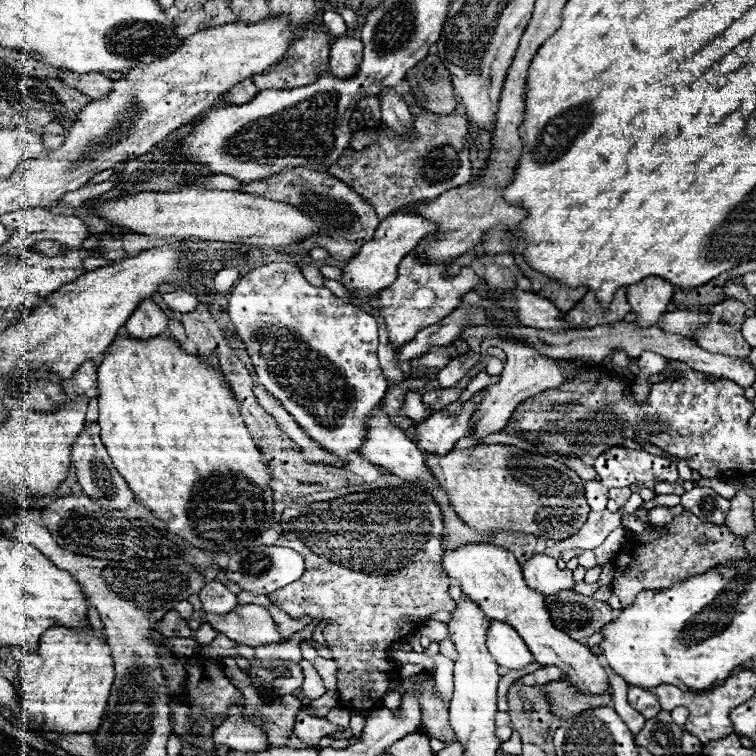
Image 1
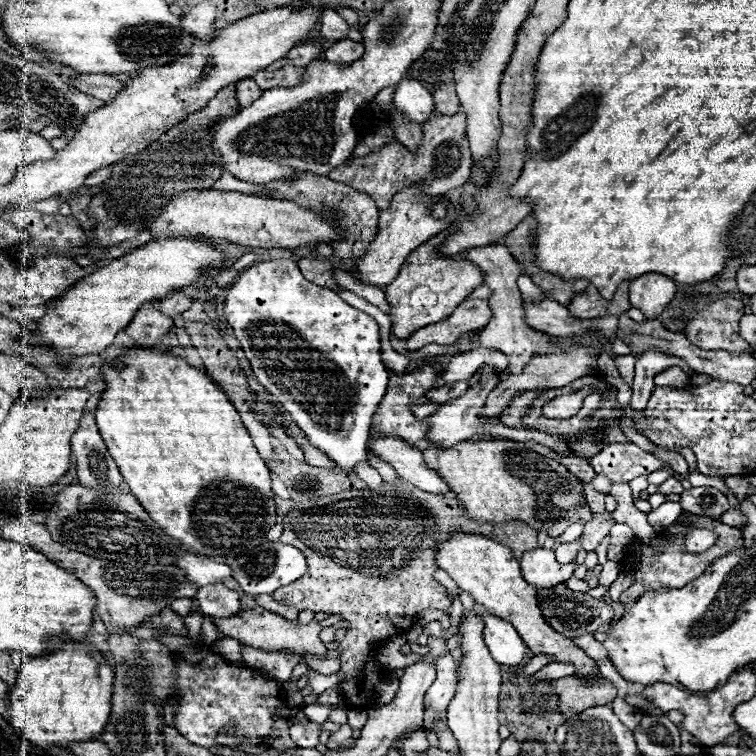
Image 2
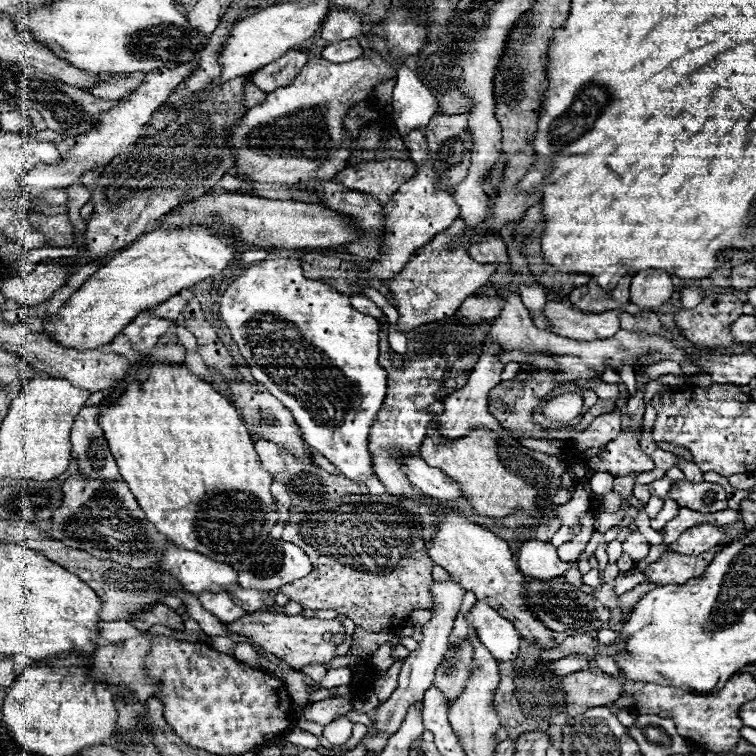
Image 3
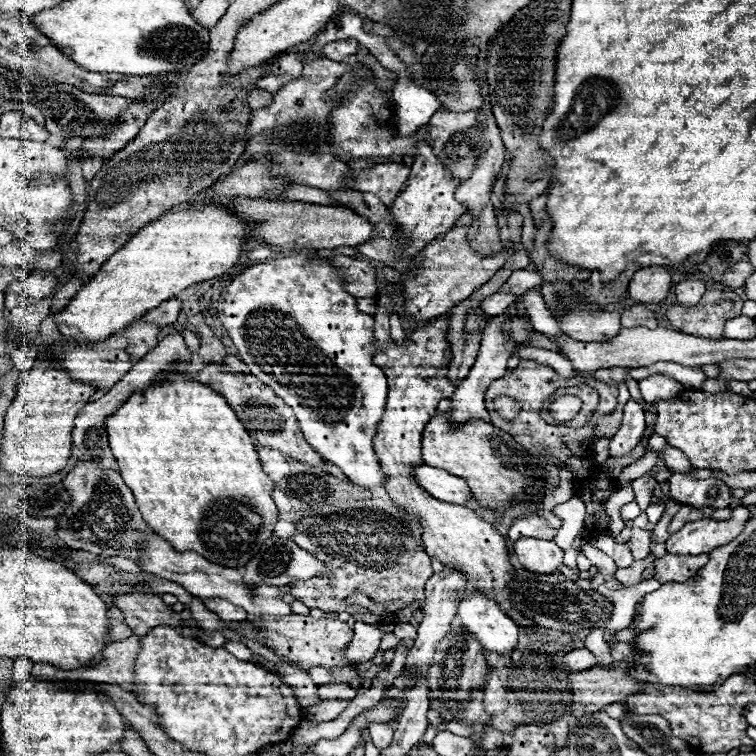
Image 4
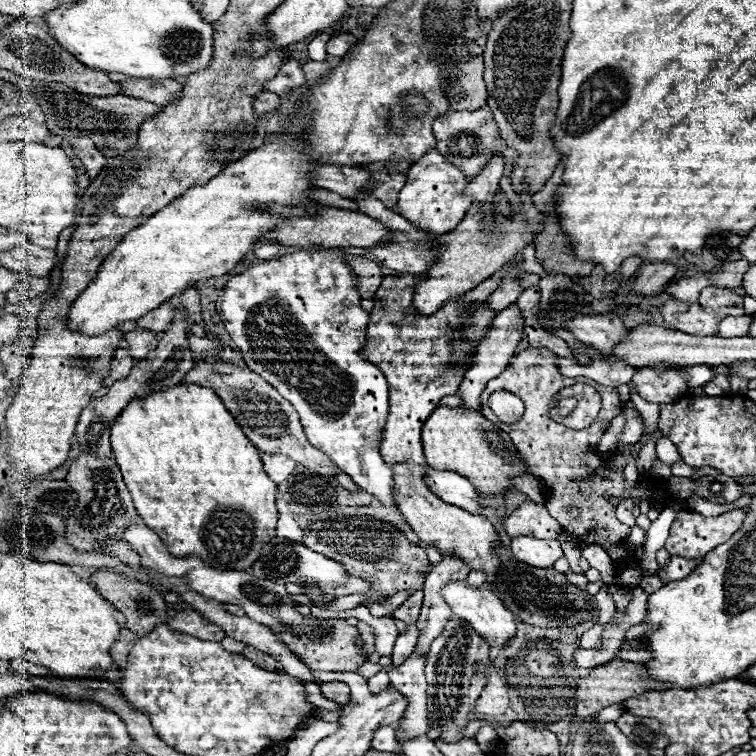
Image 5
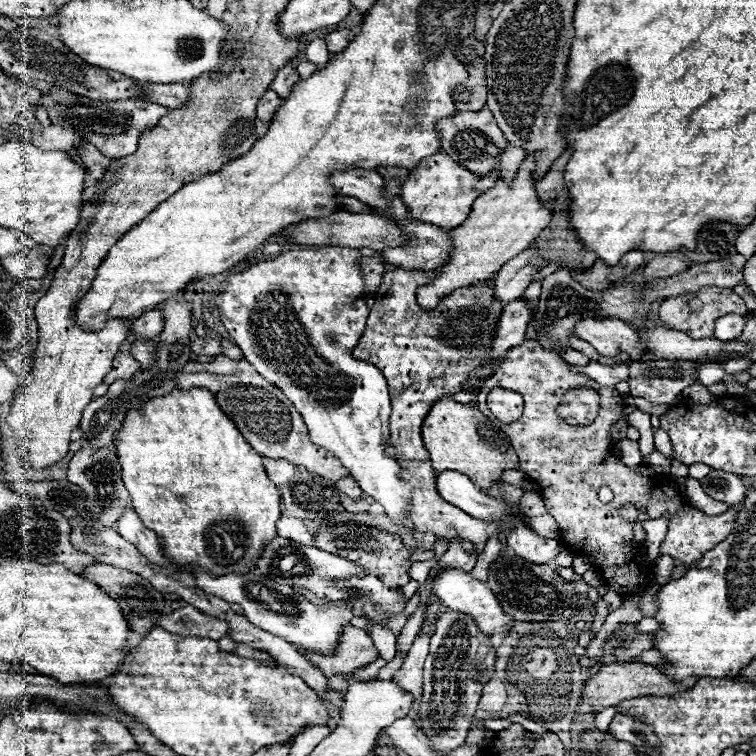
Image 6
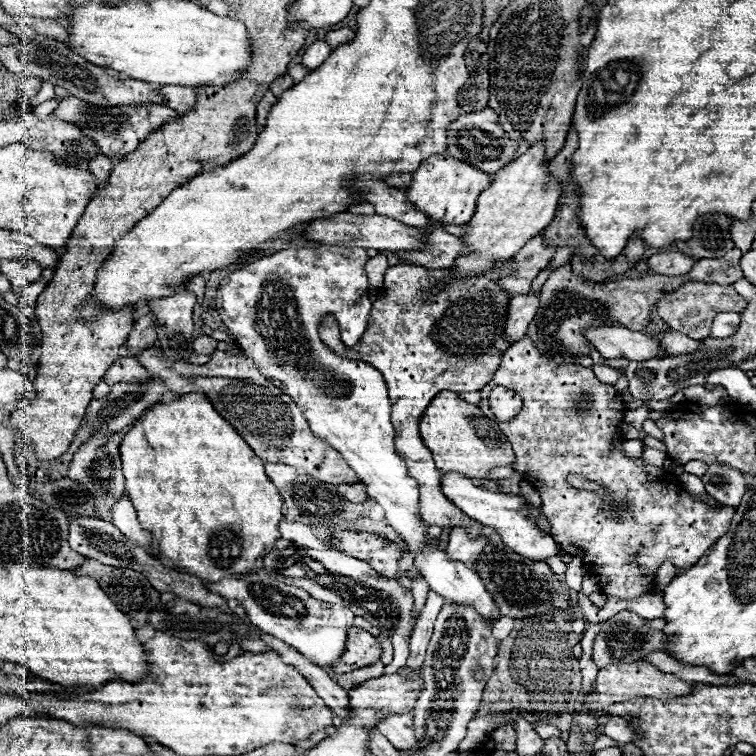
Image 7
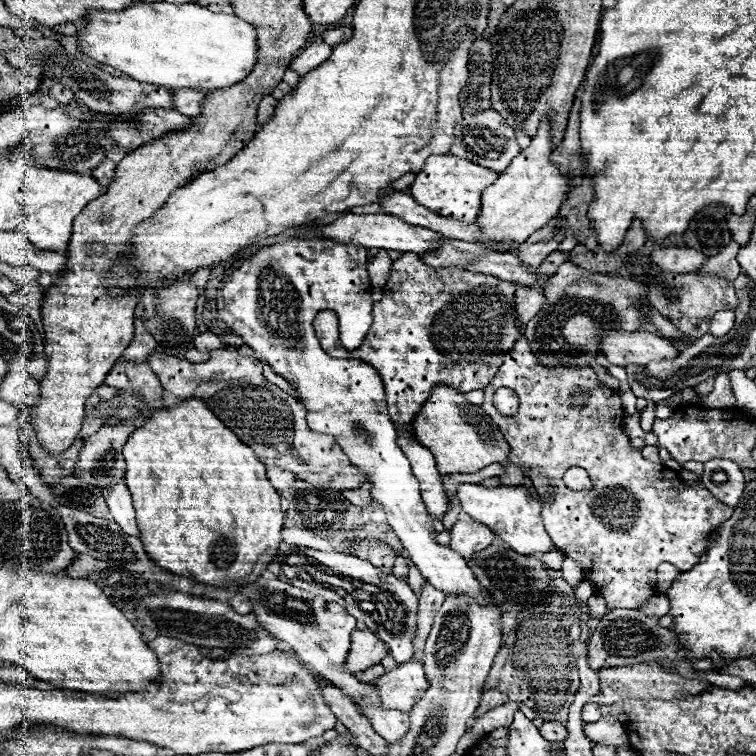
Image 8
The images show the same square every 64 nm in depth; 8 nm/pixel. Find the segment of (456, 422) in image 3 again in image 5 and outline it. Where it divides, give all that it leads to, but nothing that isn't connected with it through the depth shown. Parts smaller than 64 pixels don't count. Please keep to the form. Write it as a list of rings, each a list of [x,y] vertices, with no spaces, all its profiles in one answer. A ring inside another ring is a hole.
[[[508,306],[508,310],[502,310],[502,312],[496,314],[496,318],[492,320],[492,328],[488,330],[488,334],[484,334],[484,342],[480,342],[480,346],[476,350],[476,356],[474,356],[474,362],[466,370],[464,380],[460,384],[460,390],[456,392],[464,402],[462,408],[480,410],[480,394],[482,394],[484,386],[492,378],[496,378],[496,374],[500,374],[500,370],[504,370],[504,366],[508,366],[512,354],[516,352],[518,342],[522,340],[522,326],[524,326],[524,320],[522,320],[522,314],[516,306]]]

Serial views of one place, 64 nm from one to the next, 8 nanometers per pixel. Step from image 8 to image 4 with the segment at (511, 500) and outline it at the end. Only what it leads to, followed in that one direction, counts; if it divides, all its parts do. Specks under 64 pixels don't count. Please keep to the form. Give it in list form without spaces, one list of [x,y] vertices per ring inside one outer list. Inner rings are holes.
[[[420,464],[414,470],[414,478],[420,488],[424,488],[428,494],[442,502],[450,504],[464,504],[472,498],[468,484],[462,478],[456,478],[440,468],[432,468],[426,464]],[[520,538],[514,544],[514,554],[524,570],[532,570],[536,574],[554,574],[562,566],[562,550],[556,546],[556,542]]]

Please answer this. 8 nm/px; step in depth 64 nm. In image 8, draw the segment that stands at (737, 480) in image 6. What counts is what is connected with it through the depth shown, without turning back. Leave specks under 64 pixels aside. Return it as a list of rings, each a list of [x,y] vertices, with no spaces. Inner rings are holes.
[[[714,458],[714,460],[706,462],[704,474],[700,476],[700,480],[702,480],[704,488],[708,488],[720,502],[724,502],[732,508],[740,502],[740,494],[744,492],[744,486],[746,486],[742,470],[734,462],[722,460],[722,458]],[[716,472],[724,472],[726,482],[712,482],[712,476]]]

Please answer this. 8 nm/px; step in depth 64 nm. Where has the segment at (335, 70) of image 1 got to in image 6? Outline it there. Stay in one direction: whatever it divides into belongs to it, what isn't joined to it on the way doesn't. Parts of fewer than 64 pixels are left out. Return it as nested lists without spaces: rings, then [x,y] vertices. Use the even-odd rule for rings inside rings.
[[[336,30],[336,32],[330,32],[326,36],[326,44],[328,44],[328,50],[332,54],[342,52],[352,40],[354,40],[354,32],[352,30]]]

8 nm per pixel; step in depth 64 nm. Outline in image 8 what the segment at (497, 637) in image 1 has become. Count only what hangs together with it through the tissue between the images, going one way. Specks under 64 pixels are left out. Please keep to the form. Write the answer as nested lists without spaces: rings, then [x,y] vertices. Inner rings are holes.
[[[284,240],[274,246],[258,248],[258,252],[248,258],[238,270],[228,274],[218,290],[218,314],[226,322],[226,326],[240,334],[244,344],[250,346],[256,352],[256,358],[260,362],[270,364],[270,368],[290,382],[292,388],[298,390],[298,400],[308,408],[308,428],[320,434],[330,434],[336,438],[340,448],[346,452],[352,466],[356,466],[360,472],[368,474],[368,480],[372,484],[370,494],[372,500],[380,502],[386,510],[388,524],[394,528],[398,538],[404,544],[406,554],[416,564],[416,568],[422,572],[422,576],[436,586],[436,590],[444,592],[446,596],[452,594],[464,594],[470,598],[476,598],[476,602],[488,602],[484,598],[484,590],[480,582],[476,580],[474,572],[468,568],[466,560],[460,558],[456,552],[452,552],[448,546],[436,544],[436,532],[432,528],[432,518],[426,514],[426,506],[420,498],[418,480],[414,478],[408,458],[402,454],[400,446],[396,444],[396,430],[388,416],[386,406],[386,394],[380,374],[372,370],[366,362],[358,360],[340,360],[328,356],[314,334],[314,318],[322,310],[334,310],[340,314],[340,338],[344,342],[346,350],[354,350],[362,344],[366,332],[372,324],[372,304],[370,298],[372,286],[366,272],[366,248],[354,246],[354,244],[338,244],[332,240]]]

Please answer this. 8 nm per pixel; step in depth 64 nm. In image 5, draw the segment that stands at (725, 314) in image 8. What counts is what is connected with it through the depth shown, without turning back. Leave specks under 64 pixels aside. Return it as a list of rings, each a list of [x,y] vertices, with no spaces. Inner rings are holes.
[[[728,316],[720,322],[718,336],[722,338],[738,338],[738,336],[748,336],[752,318],[750,316]]]

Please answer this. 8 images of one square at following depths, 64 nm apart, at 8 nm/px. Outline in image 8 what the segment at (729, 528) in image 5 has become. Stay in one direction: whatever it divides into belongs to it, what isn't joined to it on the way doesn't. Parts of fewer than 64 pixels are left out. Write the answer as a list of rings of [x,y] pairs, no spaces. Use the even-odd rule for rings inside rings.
[[[522,336],[516,340],[516,346],[504,354],[504,364],[492,378],[492,382],[484,388],[484,412],[500,426],[504,438],[510,444],[510,462],[520,466],[522,470],[530,468],[530,480],[534,488],[542,494],[554,494],[552,504],[542,506],[542,520],[544,528],[550,534],[556,548],[582,564],[584,580],[590,580],[594,592],[602,596],[608,608],[638,608],[652,596],[656,596],[656,568],[662,562],[674,564],[678,570],[690,570],[700,560],[700,554],[708,548],[708,540],[720,526],[732,516],[730,506],[718,502],[704,486],[688,486],[678,472],[666,468],[664,480],[664,466],[654,464],[642,458],[638,450],[630,448],[630,438],[622,432],[624,408],[616,390],[598,382],[596,372],[586,366],[580,370],[570,370],[566,366],[540,366],[528,340]],[[496,388],[512,388],[520,398],[520,410],[512,416],[500,416],[492,404],[492,394]],[[578,392],[588,392],[588,408],[572,408],[572,396]],[[568,468],[584,468],[594,482],[592,490],[570,490],[562,482],[562,476]],[[584,494],[592,494],[594,498],[602,496],[602,502],[588,502],[582,498]]]

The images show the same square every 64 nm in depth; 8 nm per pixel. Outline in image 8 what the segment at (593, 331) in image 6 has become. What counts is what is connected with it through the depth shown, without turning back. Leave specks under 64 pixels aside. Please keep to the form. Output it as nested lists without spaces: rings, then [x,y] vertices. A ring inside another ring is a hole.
[[[612,332],[602,334],[600,352],[616,366],[628,364],[648,364],[652,360],[672,360],[676,358],[676,346],[650,332]]]

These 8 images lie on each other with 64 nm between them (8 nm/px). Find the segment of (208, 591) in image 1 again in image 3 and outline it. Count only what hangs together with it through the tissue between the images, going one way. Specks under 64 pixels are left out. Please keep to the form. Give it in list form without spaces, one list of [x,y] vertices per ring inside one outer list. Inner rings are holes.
[[[204,592],[204,594],[198,594],[198,598],[200,598],[202,606],[222,622],[232,622],[232,620],[238,620],[240,616],[246,614],[244,610],[240,610],[240,606],[236,606],[232,602],[232,598],[228,598],[228,594]]]

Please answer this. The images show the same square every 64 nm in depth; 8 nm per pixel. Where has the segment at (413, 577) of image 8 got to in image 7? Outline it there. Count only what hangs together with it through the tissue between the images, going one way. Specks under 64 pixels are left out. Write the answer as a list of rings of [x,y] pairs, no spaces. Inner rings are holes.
[[[412,578],[412,594],[414,594],[414,620],[420,616],[422,608],[424,608],[424,602],[428,598],[428,592],[430,592],[430,586],[424,578]]]

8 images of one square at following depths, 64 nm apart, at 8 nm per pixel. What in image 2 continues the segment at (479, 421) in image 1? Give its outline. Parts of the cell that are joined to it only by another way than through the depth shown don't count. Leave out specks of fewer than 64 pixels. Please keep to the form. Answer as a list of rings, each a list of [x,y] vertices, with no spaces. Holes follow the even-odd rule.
[[[484,246],[484,248],[472,248],[468,252],[468,260],[478,264],[478,268],[484,272],[484,284],[492,290],[490,306],[492,306],[492,320],[484,330],[480,332],[480,346],[482,348],[494,348],[508,356],[508,378],[500,380],[490,396],[486,398],[482,418],[500,422],[500,414],[508,408],[508,402],[516,394],[524,394],[528,390],[548,390],[548,388],[560,388],[568,386],[576,378],[594,374],[598,370],[598,356],[592,354],[588,348],[568,348],[562,350],[558,344],[552,342],[548,334],[532,330],[524,322],[524,308],[522,308],[522,294],[516,286],[516,278],[522,274],[520,264],[512,258],[512,254],[506,250],[506,246]],[[556,354],[556,362],[532,362],[536,356]]]

